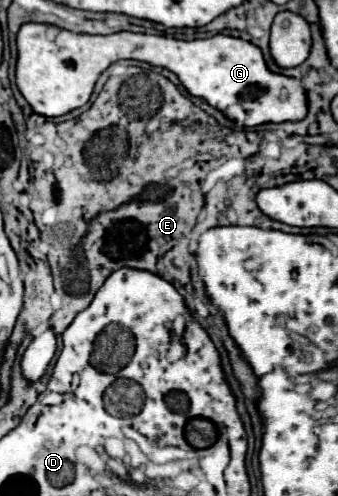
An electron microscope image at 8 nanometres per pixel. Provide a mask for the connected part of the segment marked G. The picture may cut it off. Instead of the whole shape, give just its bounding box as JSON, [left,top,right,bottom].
[17,23,307,127]

